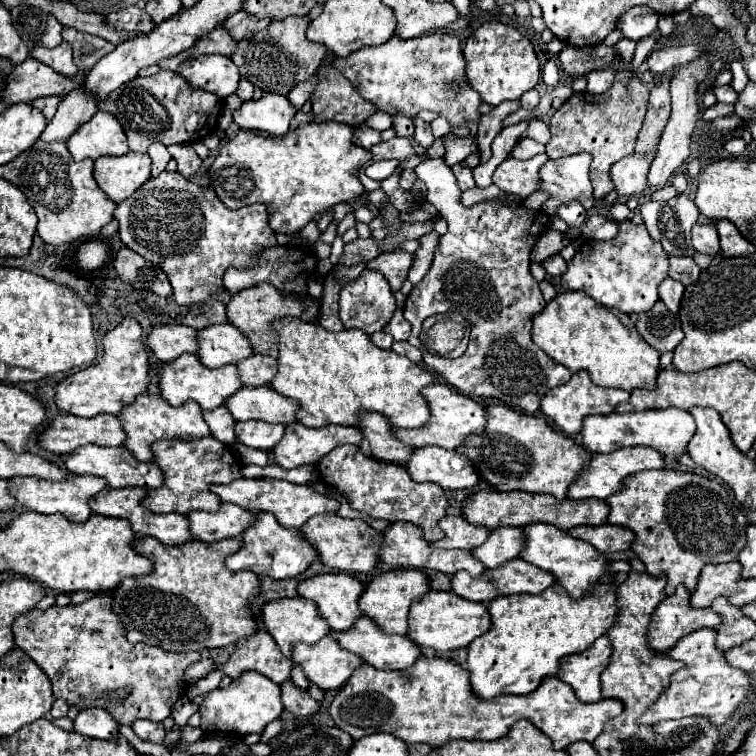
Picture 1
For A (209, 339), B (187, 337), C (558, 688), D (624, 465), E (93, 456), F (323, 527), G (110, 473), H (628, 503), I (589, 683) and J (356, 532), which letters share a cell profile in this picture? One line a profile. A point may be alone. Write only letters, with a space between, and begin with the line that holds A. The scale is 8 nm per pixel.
A
B
C
D
E G
F J
H
I

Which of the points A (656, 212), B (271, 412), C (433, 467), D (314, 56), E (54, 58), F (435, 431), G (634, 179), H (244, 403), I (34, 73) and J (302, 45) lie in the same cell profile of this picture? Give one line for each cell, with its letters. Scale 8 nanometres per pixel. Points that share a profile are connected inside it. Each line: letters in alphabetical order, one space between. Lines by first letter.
A
B H
C
D J
E
F
G
I

